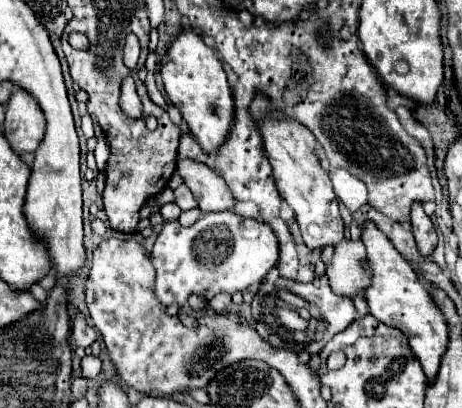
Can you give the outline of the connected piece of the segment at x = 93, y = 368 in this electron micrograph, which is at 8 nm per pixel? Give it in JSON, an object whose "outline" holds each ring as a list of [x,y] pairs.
{"outline":[[[86,355],[82,359],[82,375],[88,379],[96,379],[100,373],[100,359],[94,355]]]}

